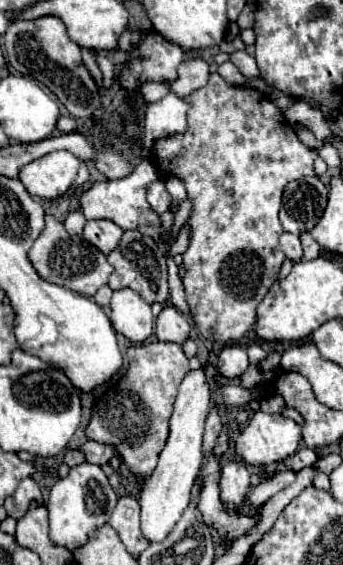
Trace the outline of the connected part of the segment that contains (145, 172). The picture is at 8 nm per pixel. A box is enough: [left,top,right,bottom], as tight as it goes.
[80,160,174,244]

